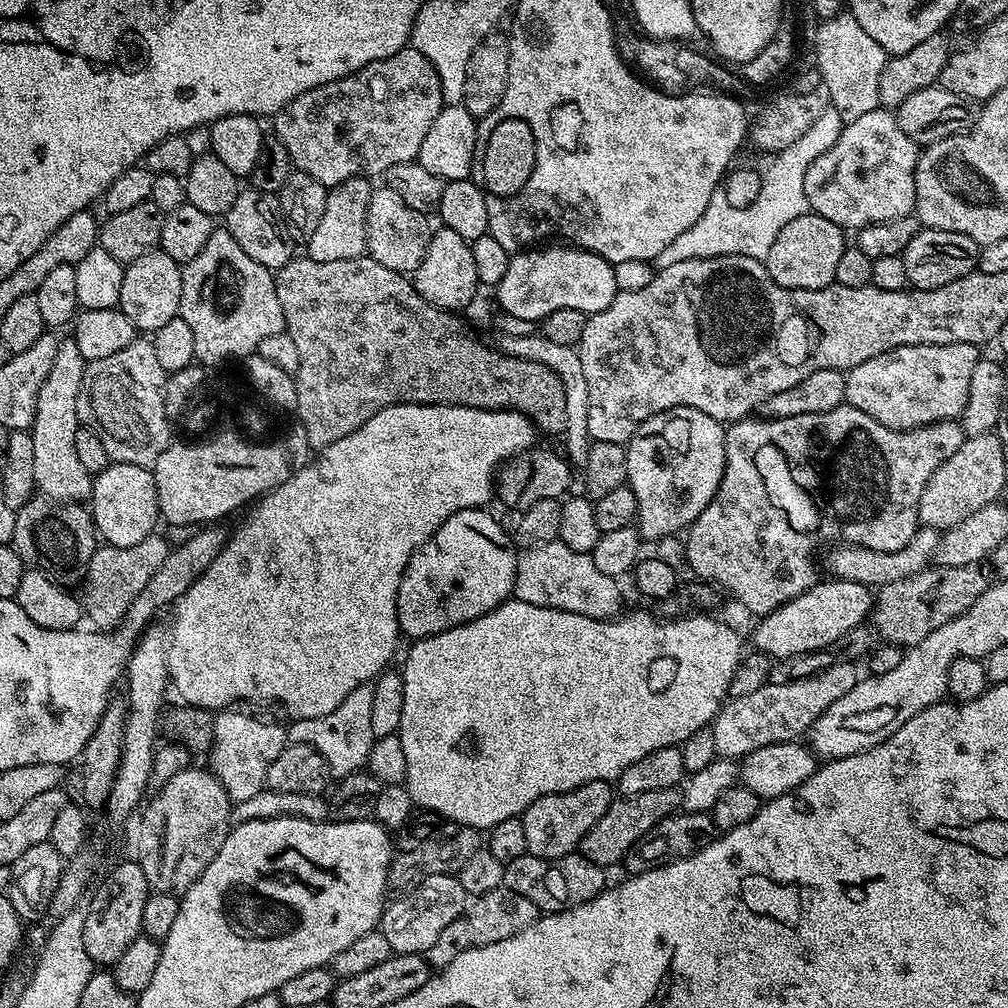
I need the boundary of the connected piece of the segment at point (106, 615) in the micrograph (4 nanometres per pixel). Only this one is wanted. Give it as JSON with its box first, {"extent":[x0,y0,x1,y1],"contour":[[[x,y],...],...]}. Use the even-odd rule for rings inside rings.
{"extent":[82,534,170,630],"contour":[[[160,534],[142,538],[142,542],[137,542],[135,546],[104,544],[97,547],[82,581],[82,612],[87,619],[88,616],[92,619],[91,627],[96,630],[120,627],[126,610],[130,610],[130,602],[134,602],[134,598],[138,598],[142,590],[146,590],[146,584],[150,582],[150,578],[154,578],[158,566],[166,562],[169,551],[170,544]]]}

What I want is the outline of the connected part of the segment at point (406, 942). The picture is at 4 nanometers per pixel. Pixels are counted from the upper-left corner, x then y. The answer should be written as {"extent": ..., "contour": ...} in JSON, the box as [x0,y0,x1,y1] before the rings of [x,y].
{"extent":[378,875,469,954],"contour":[[[455,875],[428,876],[407,894],[401,895],[393,904],[391,901],[385,907],[378,928],[384,933],[386,942],[390,942],[393,953],[426,954],[430,946],[434,946],[435,940],[442,935],[442,930],[446,930],[450,922],[459,920],[465,915],[469,903],[468,892],[462,890],[462,882]]]}

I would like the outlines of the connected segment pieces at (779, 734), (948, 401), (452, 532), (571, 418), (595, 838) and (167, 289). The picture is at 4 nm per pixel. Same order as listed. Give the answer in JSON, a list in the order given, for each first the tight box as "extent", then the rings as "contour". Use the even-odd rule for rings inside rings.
[{"extent":[710,662,858,761],"contour":[[[852,662],[832,664],[810,677],[782,682],[781,685],[767,683],[762,690],[754,690],[754,694],[731,697],[710,725],[717,757],[739,761],[756,748],[803,737],[812,723],[838,702],[838,698],[854,690],[858,679],[856,668]]]},{"extent":[846,344,982,432],"contour":[[[923,344],[922,346],[898,346],[889,352],[866,358],[858,366],[846,372],[846,403],[870,414],[882,426],[899,432],[912,428],[925,428],[939,420],[956,420],[966,406],[966,394],[970,394],[970,378],[974,366],[982,359],[982,352],[975,344]]]},{"extent":[396,508,518,638],"contour":[[[467,508],[458,514],[454,514],[450,518],[446,518],[446,522],[442,522],[442,526],[438,526],[438,530],[431,536],[410,558],[410,562],[404,568],[402,574],[402,582],[398,586],[398,602],[396,603],[396,613],[398,614],[398,622],[400,623],[401,633],[405,637],[423,638],[425,636],[433,636],[434,634],[442,634],[446,630],[450,630],[454,626],[462,626],[466,622],[470,622],[479,616],[485,616],[490,610],[494,610],[499,604],[504,603],[513,595],[515,586],[515,568],[518,549],[512,543],[512,537],[509,529],[504,528],[488,513],[484,508]]]},{"extent":[498,331,590,466],"contour":[[[539,331],[534,334],[518,334],[517,336],[501,335],[499,339],[498,347],[506,355],[538,362],[549,368],[554,374],[558,374],[565,392],[568,393],[568,417],[562,433],[564,444],[568,447],[566,456],[573,465],[583,466],[590,443],[588,427],[586,426],[586,401],[590,399],[590,394],[586,387],[586,373],[582,371],[582,358],[579,351],[573,346],[561,346],[558,342],[550,342],[550,338],[541,336]]]},{"extent":[578,787,682,866],"contour":[[[679,787],[667,788],[666,790],[650,790],[647,794],[638,794],[637,796],[626,796],[613,799],[612,805],[590,826],[586,838],[582,838],[578,852],[590,862],[601,866],[608,864],[619,865],[623,861],[624,855],[658,822],[662,822],[667,816],[674,816],[682,808],[682,792]]]},{"extent":[118,250,182,334],"contour":[[[153,250],[142,254],[142,258],[130,262],[125,267],[118,307],[122,314],[126,314],[126,318],[130,318],[137,333],[151,334],[166,326],[170,318],[180,314],[181,302],[182,265],[174,262],[170,254]]]}]

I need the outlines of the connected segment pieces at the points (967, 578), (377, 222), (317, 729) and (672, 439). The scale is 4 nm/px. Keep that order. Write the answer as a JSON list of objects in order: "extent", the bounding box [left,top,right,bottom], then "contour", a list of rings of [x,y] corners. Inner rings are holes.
[{"extent":[870,564,990,646],"contour":[[[980,564],[970,566],[929,566],[902,582],[883,584],[874,596],[870,613],[870,624],[881,641],[901,646],[911,646],[922,642],[926,634],[946,626],[958,614],[966,614],[978,598],[988,589],[990,576],[983,572]]]},{"extent":[366,186,430,274],"contour":[[[380,186],[373,191],[368,209],[366,210],[366,249],[367,255],[372,256],[382,266],[390,266],[390,270],[405,274],[415,273],[426,254],[426,246],[430,235],[428,228],[429,217],[418,210],[410,210],[406,202],[394,190]]]},{"extent":[286,685,375,780],"contour":[[[369,685],[359,687],[346,696],[342,706],[322,718],[291,721],[286,730],[291,744],[309,743],[325,758],[331,775],[338,780],[361,771],[368,761],[369,751],[375,740],[371,729],[371,707],[374,690]]]},{"extent":[626,408,726,542],"contour":[[[671,408],[646,418],[638,426],[636,435],[626,445],[626,470],[627,485],[634,490],[634,498],[638,498],[636,519],[641,541],[655,542],[662,536],[683,533],[695,522],[698,514],[702,514],[702,510],[710,506],[714,494],[718,494],[726,466],[725,431],[725,425],[721,421],[693,408]]]}]

